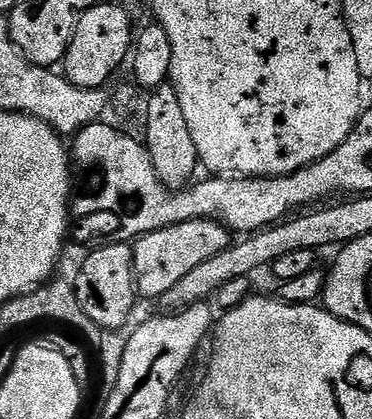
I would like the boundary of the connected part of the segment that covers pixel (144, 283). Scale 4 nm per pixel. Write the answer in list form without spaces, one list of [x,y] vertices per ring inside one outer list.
[[[214,218],[187,220],[183,224],[159,228],[150,234],[141,235],[132,243],[133,279],[138,295],[142,299],[161,299],[163,292],[169,291],[182,276],[190,274],[191,268],[203,264],[203,260],[211,260],[211,256],[219,256],[219,252],[230,245],[229,227]]]

